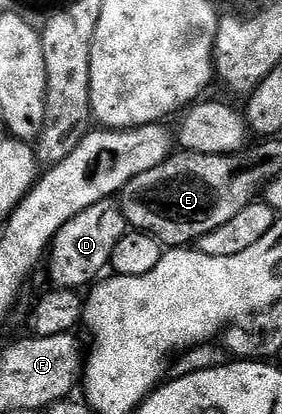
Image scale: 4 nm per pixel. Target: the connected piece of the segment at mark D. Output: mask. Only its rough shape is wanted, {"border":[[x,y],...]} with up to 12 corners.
{"border":[[101,200],[48,249],[58,290],[81,290],[107,271],[128,221]]}

